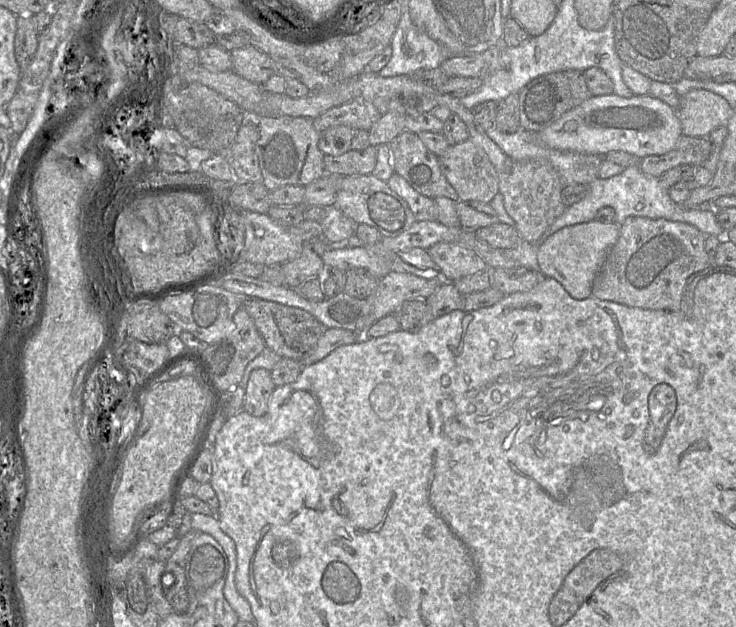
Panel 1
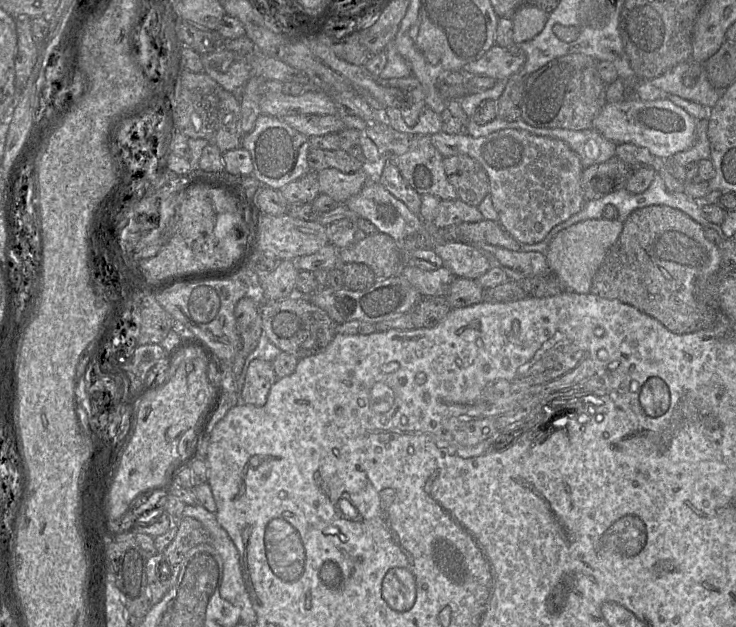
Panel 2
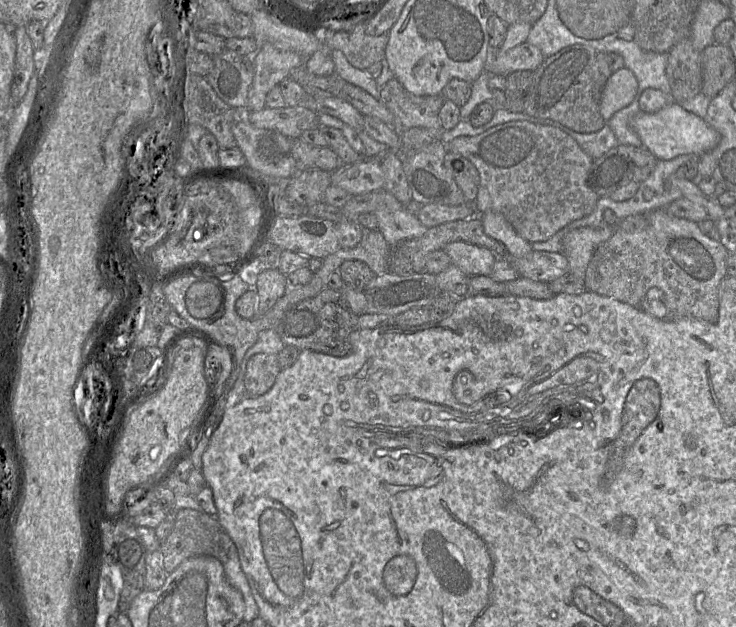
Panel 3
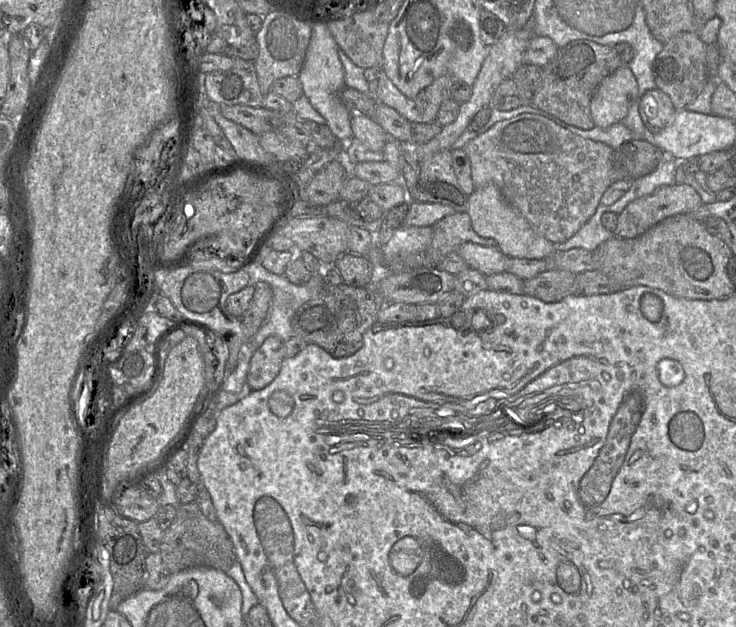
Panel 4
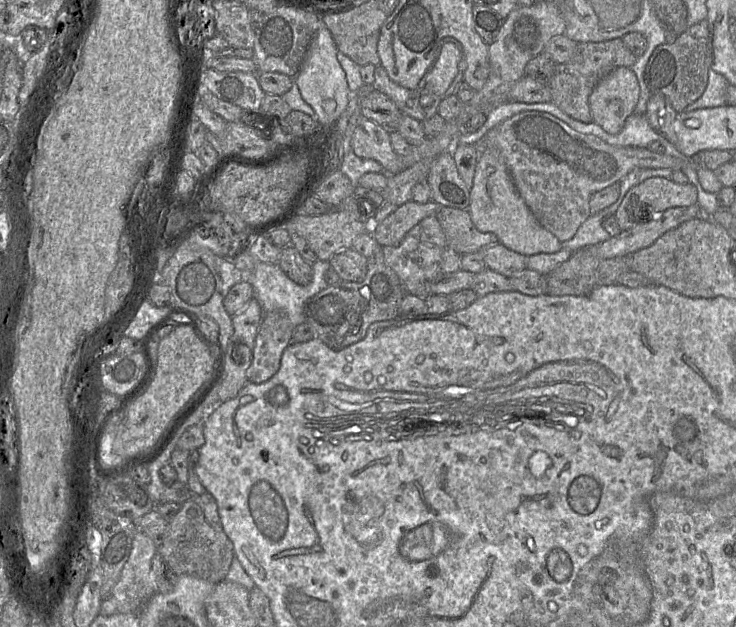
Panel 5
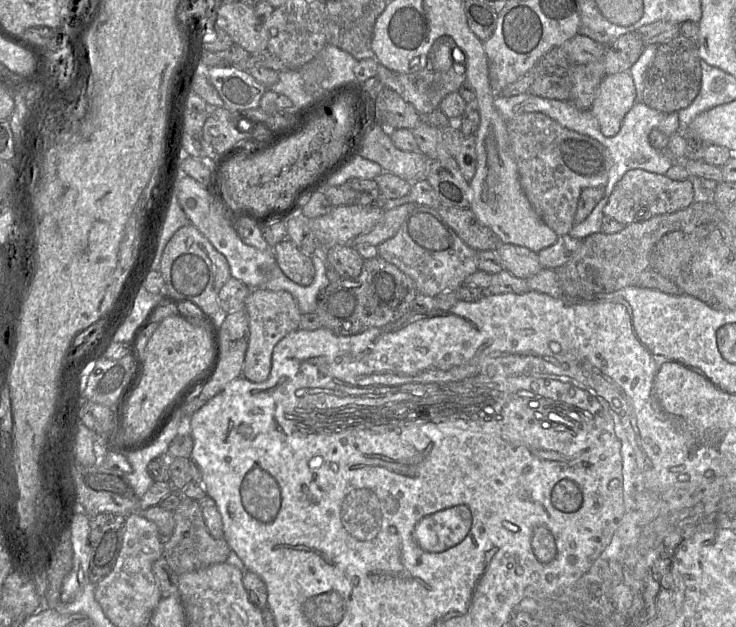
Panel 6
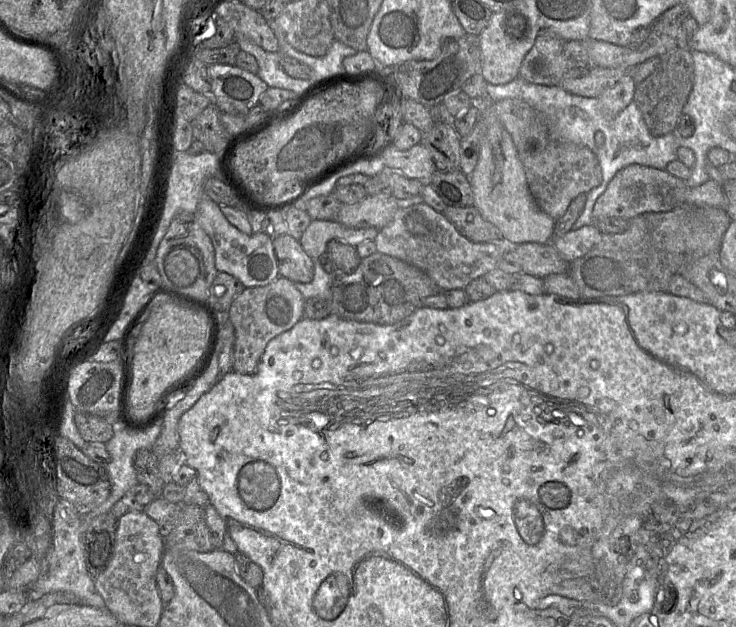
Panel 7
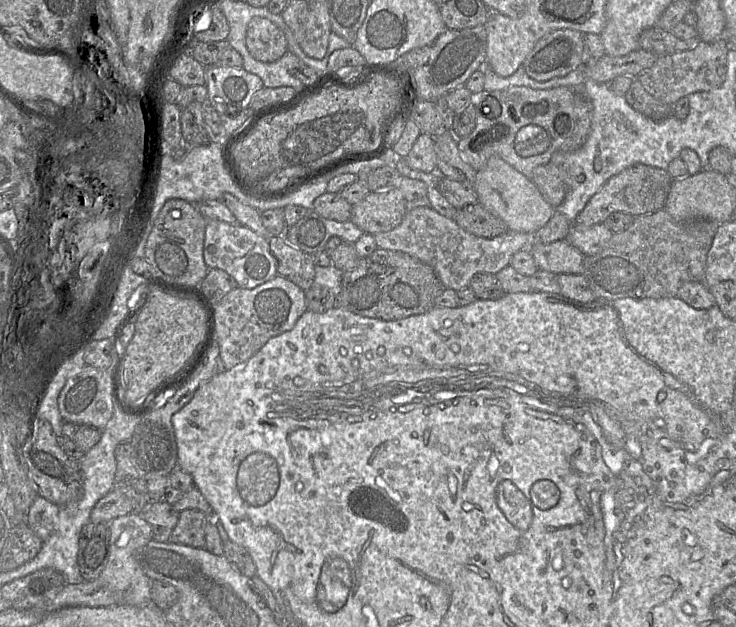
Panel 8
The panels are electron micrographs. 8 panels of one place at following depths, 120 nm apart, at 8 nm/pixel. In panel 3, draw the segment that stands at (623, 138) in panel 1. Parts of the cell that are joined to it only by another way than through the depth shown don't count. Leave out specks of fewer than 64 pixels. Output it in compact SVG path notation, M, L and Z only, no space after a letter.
M672 101L655 113L639 111L631 119L630 126L641 139L642 146L659 161L670 160L680 155L711 153L720 142L720 134L708 125L705 119Z

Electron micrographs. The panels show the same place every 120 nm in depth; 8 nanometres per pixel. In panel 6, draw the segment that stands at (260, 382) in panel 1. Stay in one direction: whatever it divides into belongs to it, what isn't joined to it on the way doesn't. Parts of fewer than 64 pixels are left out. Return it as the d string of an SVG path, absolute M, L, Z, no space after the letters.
M251 289L245 299L244 309L249 317L249 341L242 376L251 382L260 383L269 377L275 345L290 332L299 329L302 314L289 292L267 289Z

